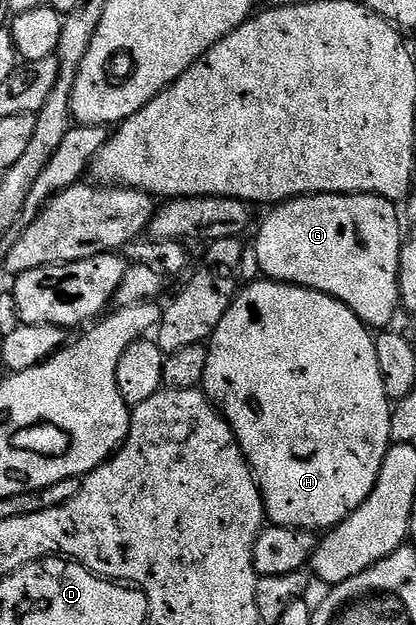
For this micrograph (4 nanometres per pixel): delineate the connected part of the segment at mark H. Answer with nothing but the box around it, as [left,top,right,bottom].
[201,280,392,532]

